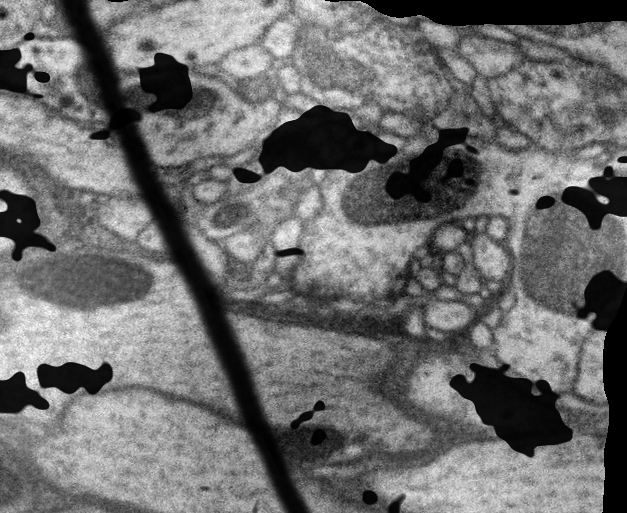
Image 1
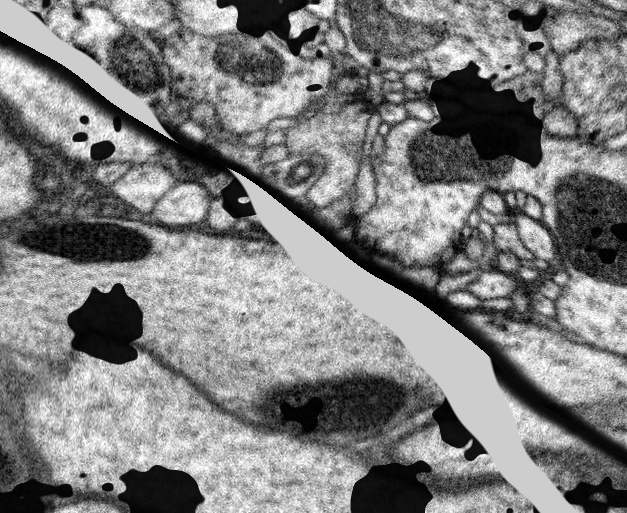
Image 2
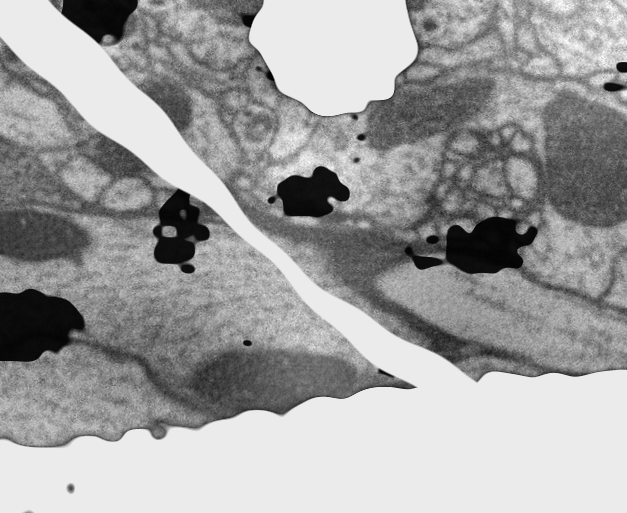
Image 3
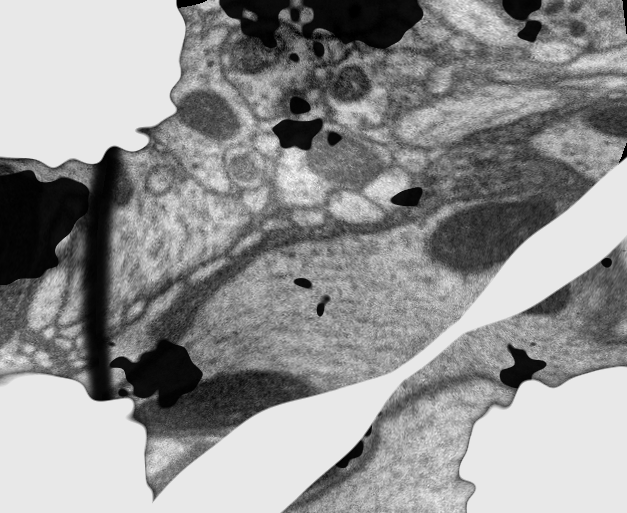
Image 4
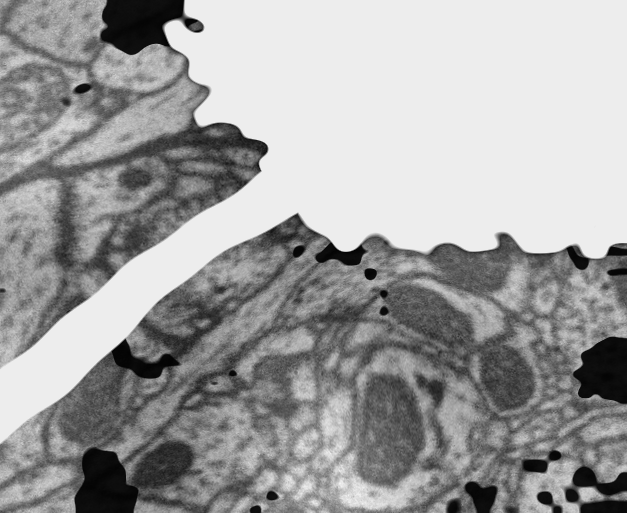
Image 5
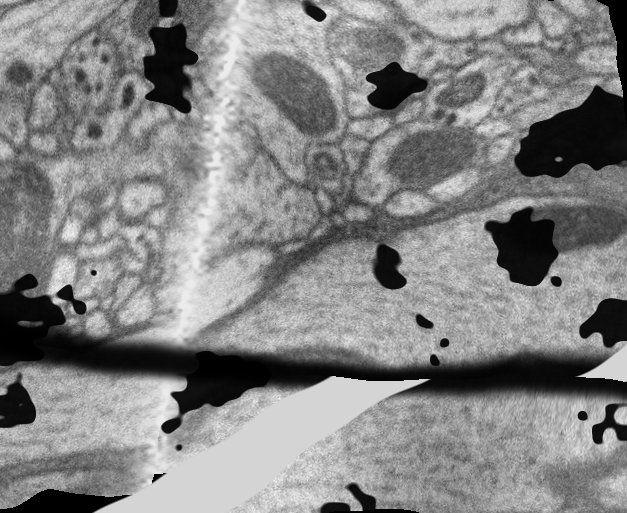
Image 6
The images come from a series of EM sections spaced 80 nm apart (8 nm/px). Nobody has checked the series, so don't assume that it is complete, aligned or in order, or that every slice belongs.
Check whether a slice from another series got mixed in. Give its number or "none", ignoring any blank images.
5

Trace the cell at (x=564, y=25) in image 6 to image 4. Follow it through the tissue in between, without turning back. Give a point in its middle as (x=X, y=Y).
(x=431, y=30)

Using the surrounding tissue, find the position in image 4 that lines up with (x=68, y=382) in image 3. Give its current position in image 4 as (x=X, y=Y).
(x=455, y=429)

